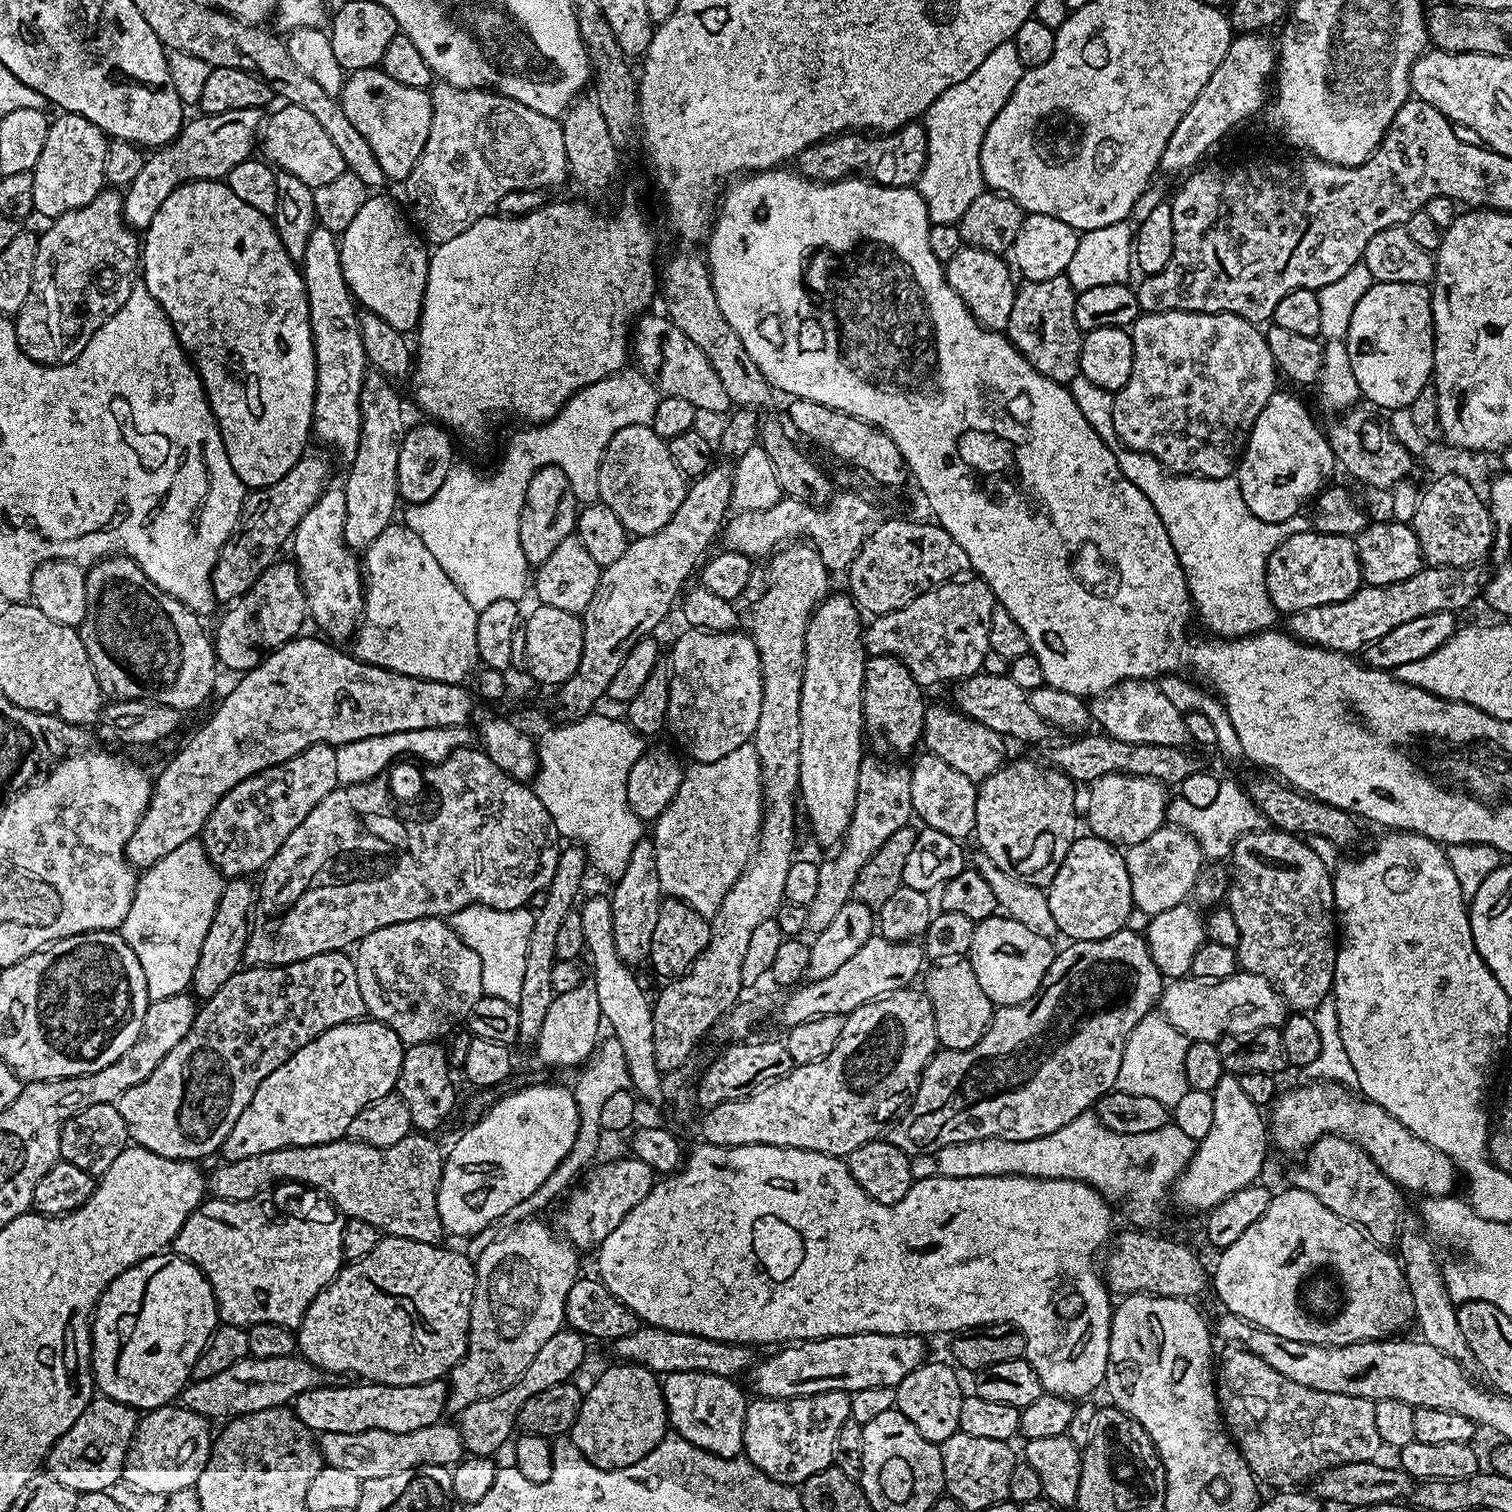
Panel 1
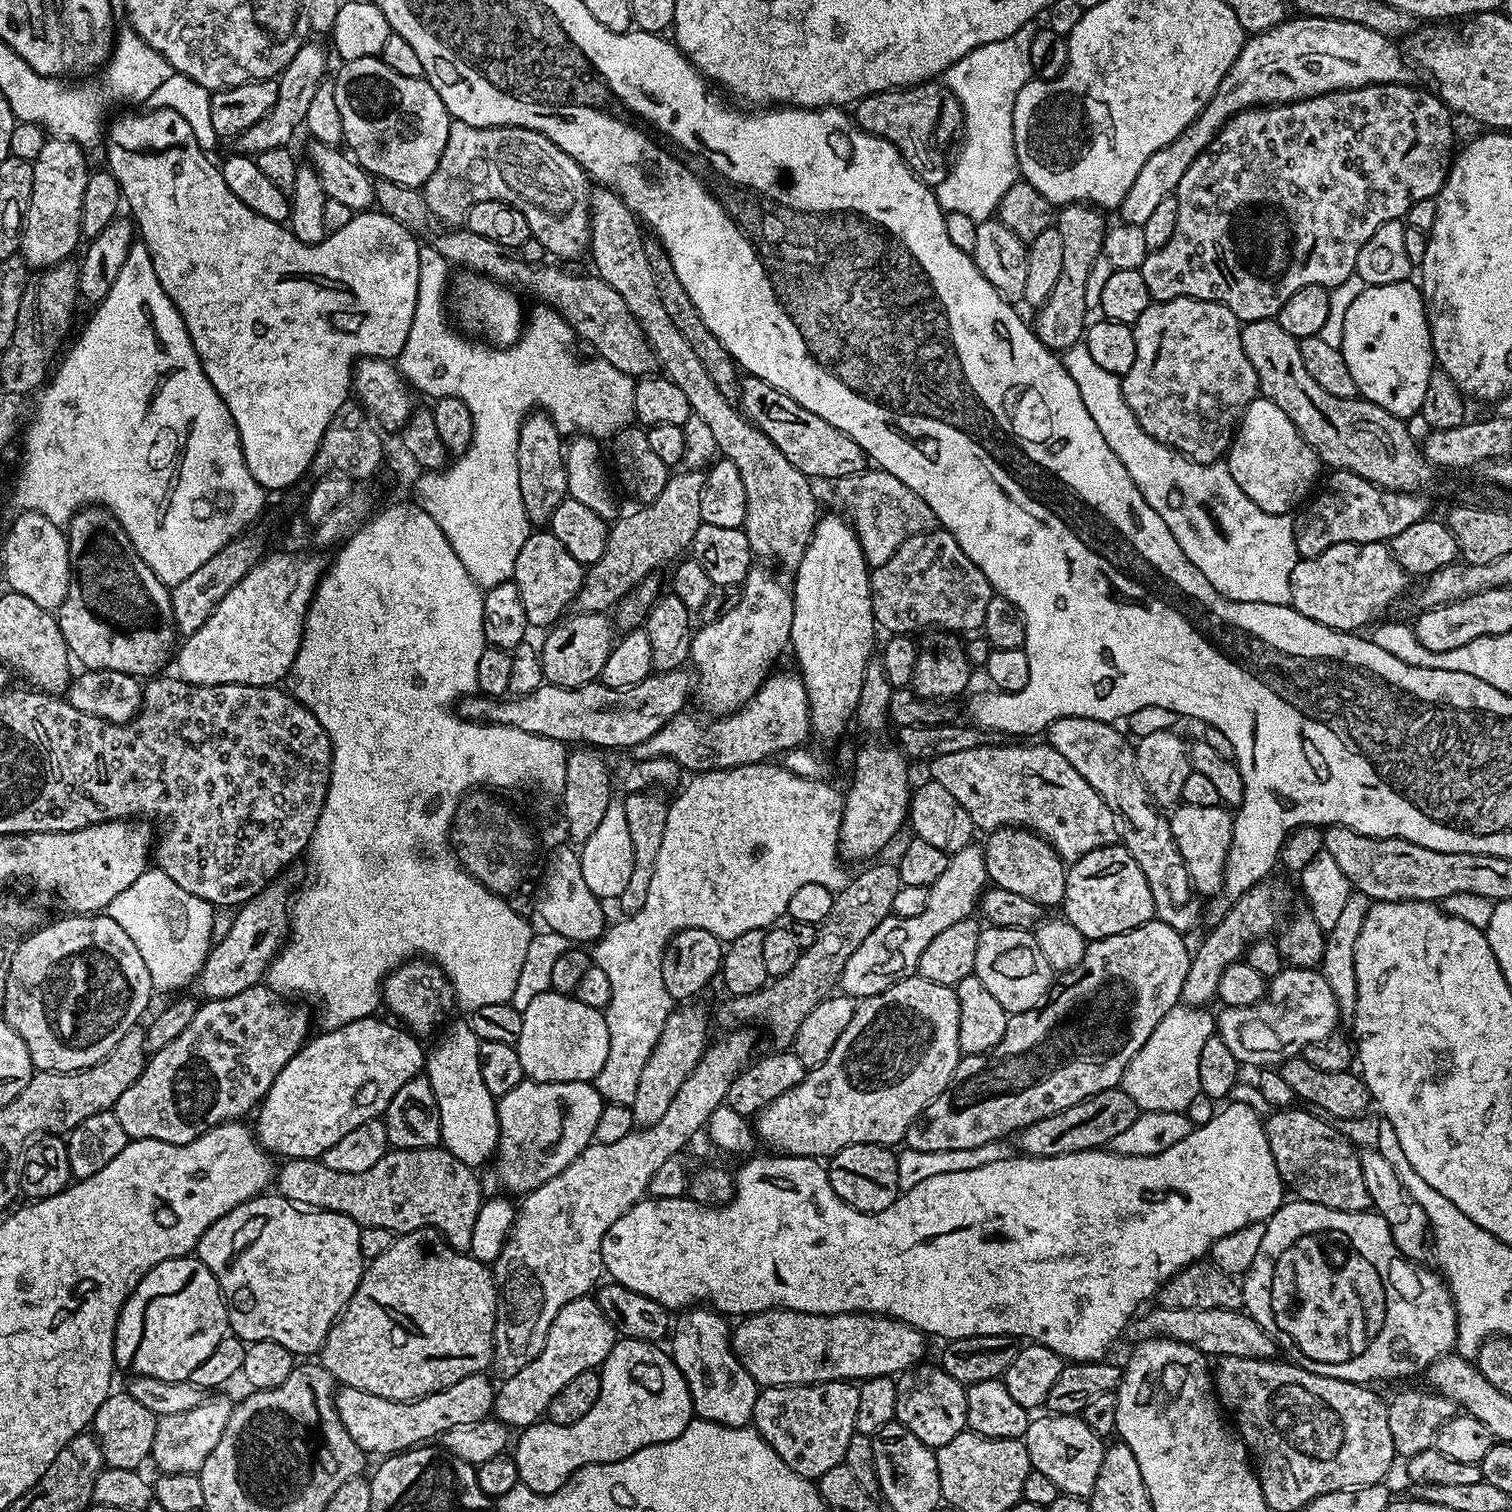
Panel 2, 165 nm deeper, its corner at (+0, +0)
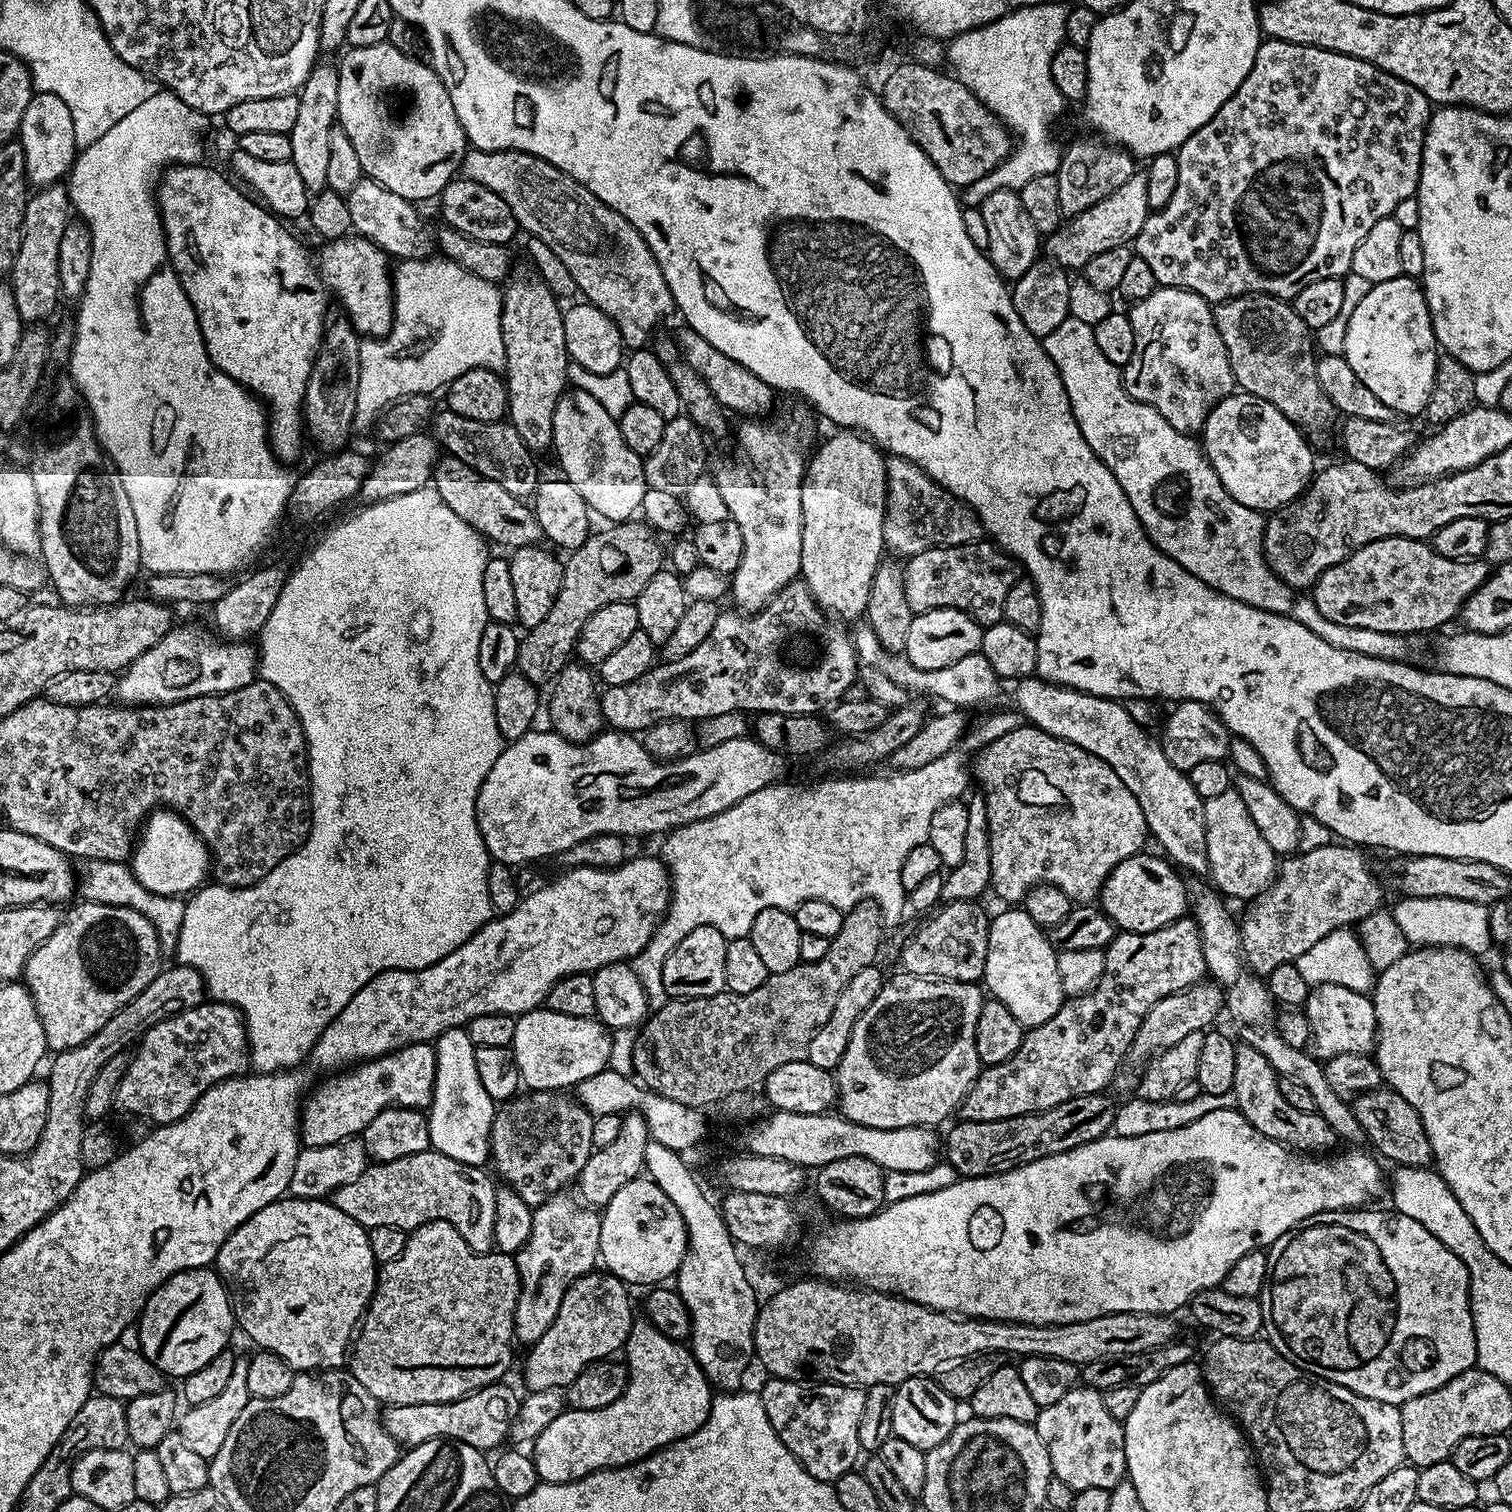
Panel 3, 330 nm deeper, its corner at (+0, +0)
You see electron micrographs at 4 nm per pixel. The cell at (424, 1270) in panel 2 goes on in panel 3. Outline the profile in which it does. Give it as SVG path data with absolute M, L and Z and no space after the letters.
M445 1220L426 1222L408 1233L406 1250L402 1250L402 1254L398 1254L398 1258L394 1258L394 1262L379 1265L376 1289L372 1295L372 1301L368 1303L368 1310L358 1325L354 1343L350 1348L350 1371L352 1376L358 1378L358 1382L362 1382L362 1386L366 1386L366 1390L370 1390L370 1394L384 1406L454 1402L458 1398L468 1396L471 1392L476 1392L480 1388L501 1383L507 1377L504 1375L507 1374L508 1367L512 1364L514 1310L516 1309L519 1293L520 1275L518 1274L515 1259L511 1255L499 1250L476 1252L466 1242L466 1238L462 1238L462 1234L458 1234L458 1230L454 1230L454 1226L450 1222Z

